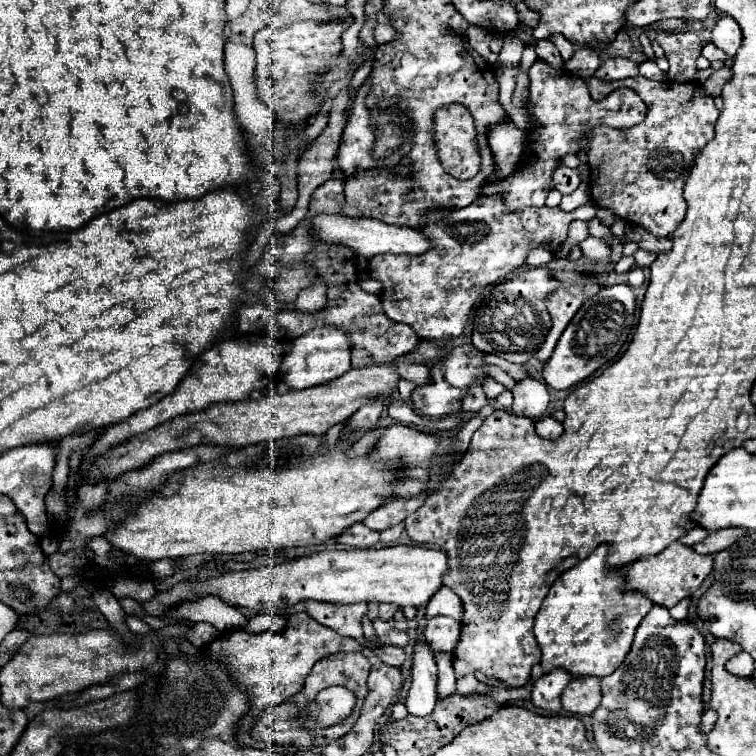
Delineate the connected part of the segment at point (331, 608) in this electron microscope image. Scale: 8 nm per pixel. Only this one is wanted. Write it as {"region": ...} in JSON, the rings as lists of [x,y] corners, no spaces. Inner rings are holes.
{"region":[[[306,602],[306,612],[320,624],[336,630],[346,638],[354,638],[356,642],[370,646],[362,632],[362,616],[366,614],[366,604],[322,604],[322,602]]]}

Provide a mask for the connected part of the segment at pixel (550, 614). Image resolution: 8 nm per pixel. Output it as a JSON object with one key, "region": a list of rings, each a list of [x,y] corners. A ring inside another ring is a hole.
{"region":[[[602,544],[586,560],[558,576],[538,610],[534,634],[542,650],[540,666],[544,672],[564,668],[572,676],[604,678],[612,674],[630,652],[636,628],[650,612],[652,604],[636,592],[622,594],[618,590],[624,582],[624,570],[608,572],[606,556],[608,546]]]}

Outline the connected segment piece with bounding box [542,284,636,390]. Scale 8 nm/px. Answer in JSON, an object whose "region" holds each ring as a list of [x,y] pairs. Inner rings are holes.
{"region":[[[616,284],[602,288],[596,296],[582,304],[580,312],[570,320],[566,330],[562,332],[552,356],[544,362],[542,376],[548,386],[556,390],[566,390],[588,376],[592,376],[598,368],[614,360],[622,346],[628,340],[628,334],[634,326],[634,292],[628,284]]]}

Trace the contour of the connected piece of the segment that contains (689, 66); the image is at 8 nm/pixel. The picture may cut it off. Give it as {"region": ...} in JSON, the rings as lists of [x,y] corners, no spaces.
{"region":[[[656,32],[656,42],[666,50],[670,62],[668,78],[674,82],[692,82],[696,74],[696,58],[702,52],[702,40],[696,32]]]}

